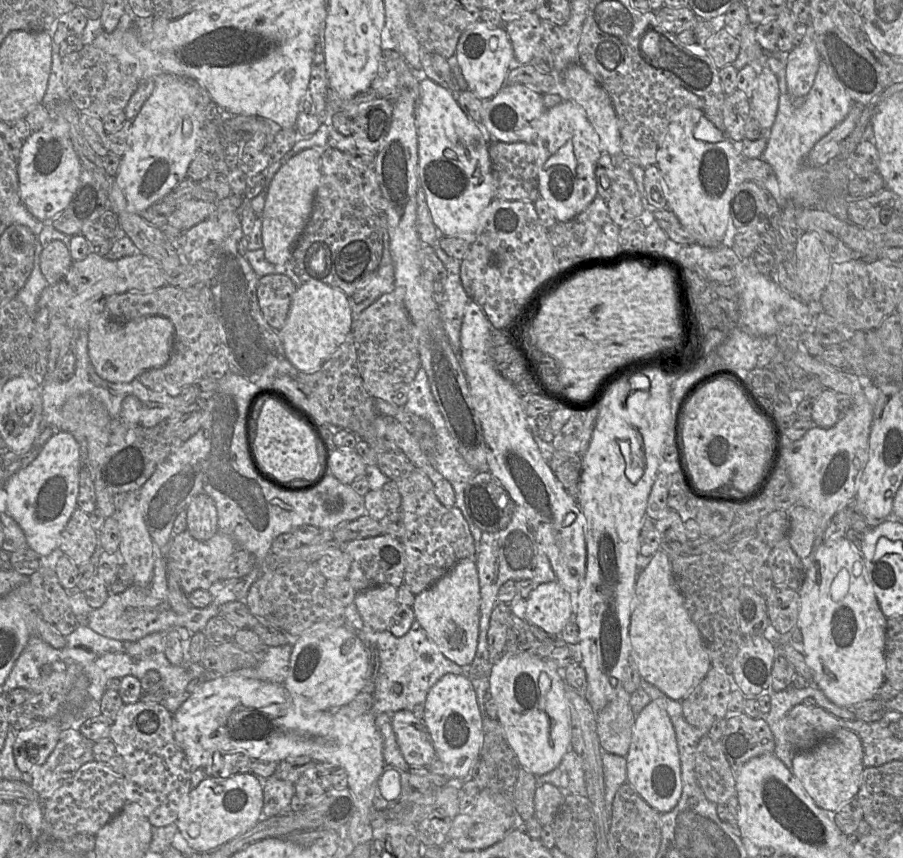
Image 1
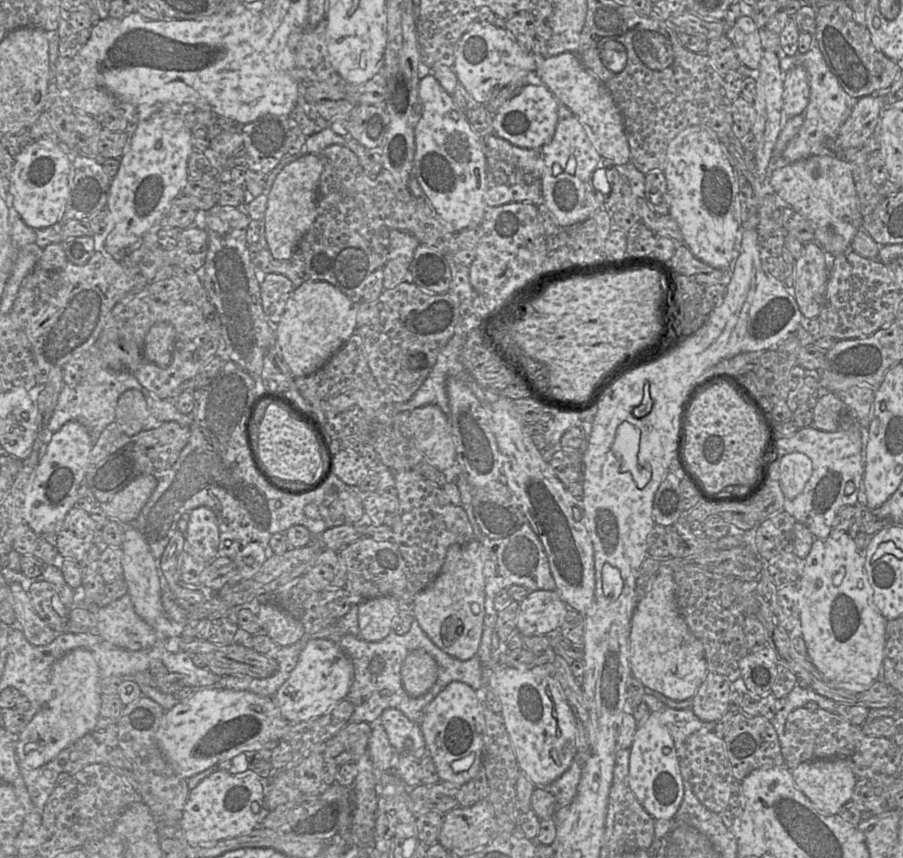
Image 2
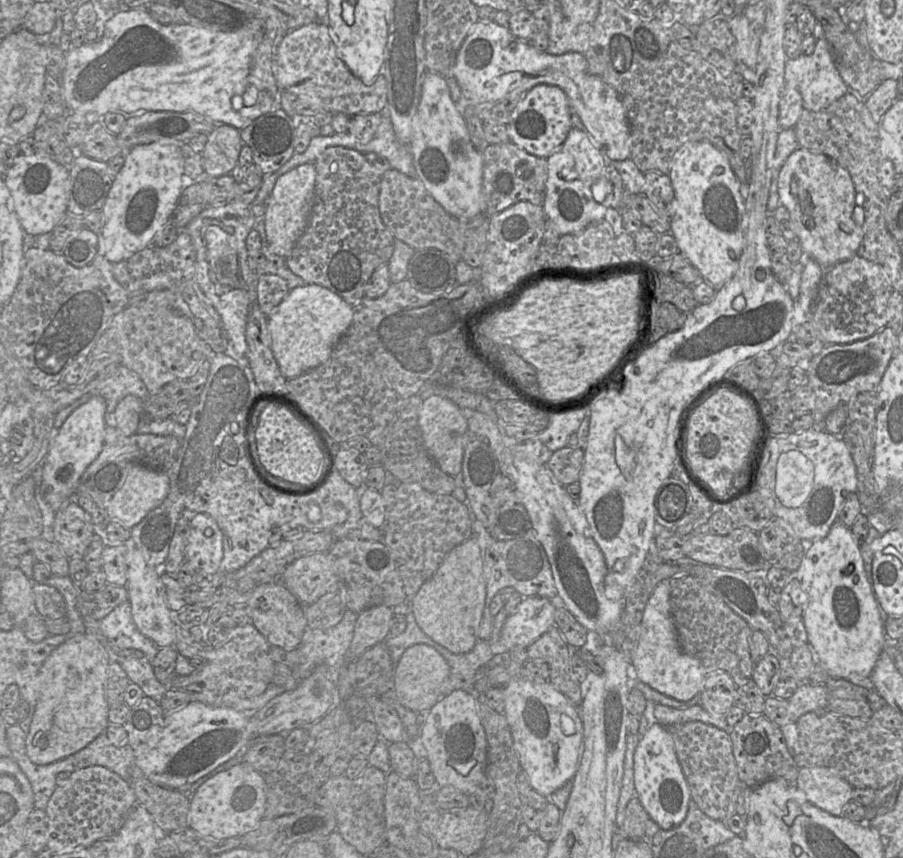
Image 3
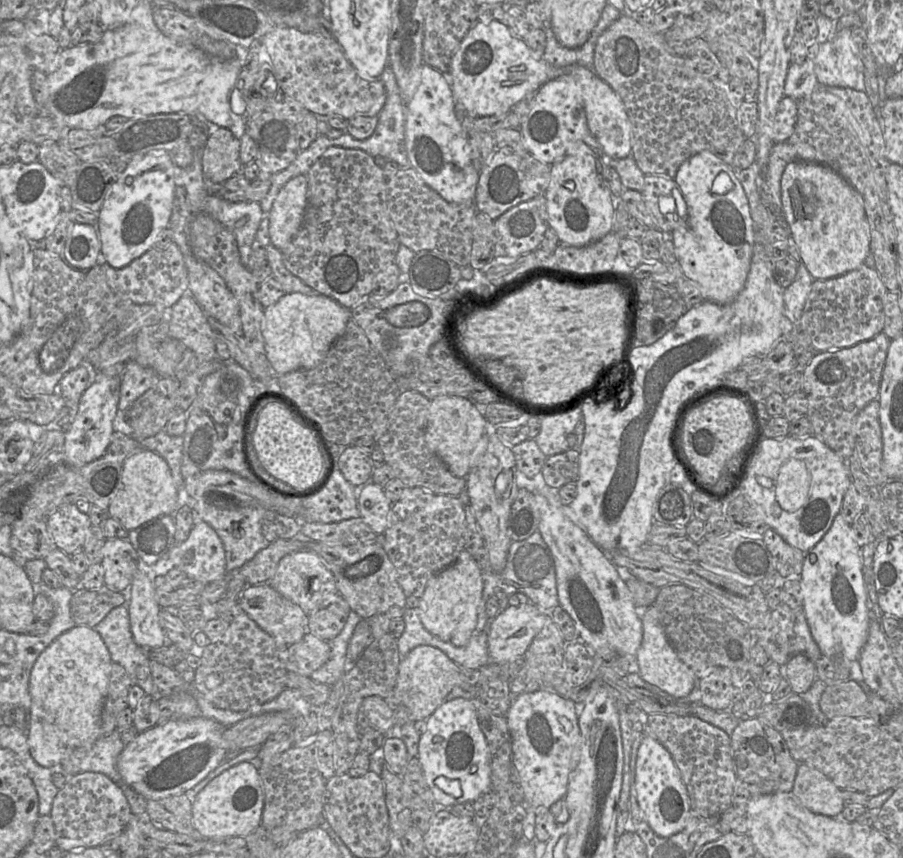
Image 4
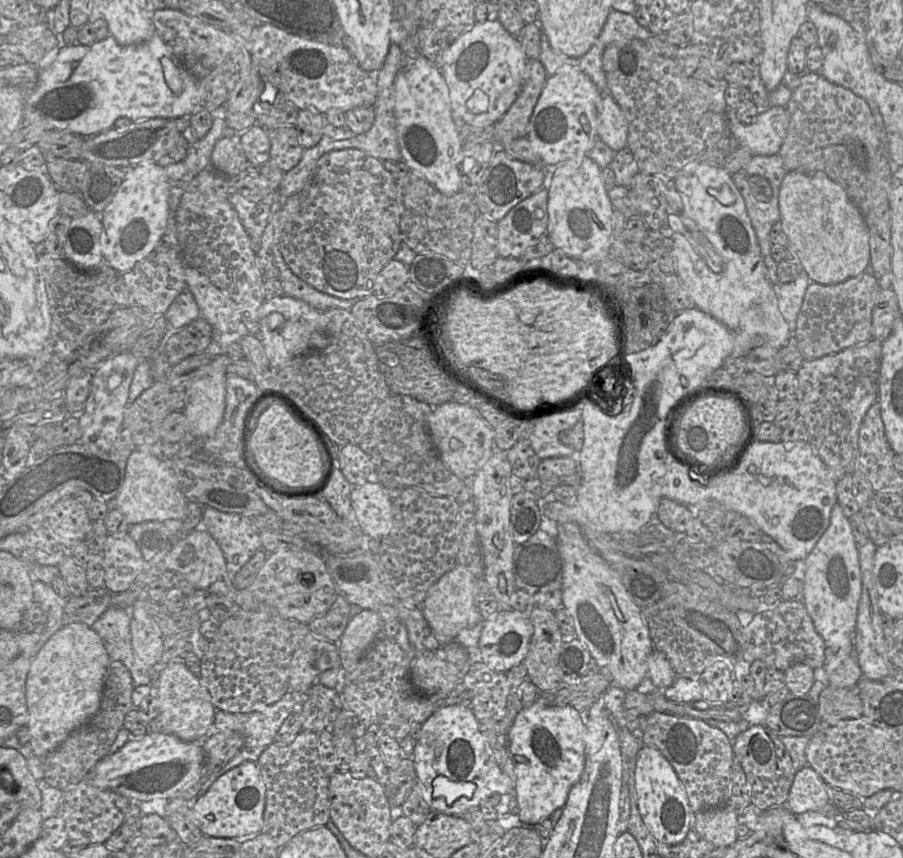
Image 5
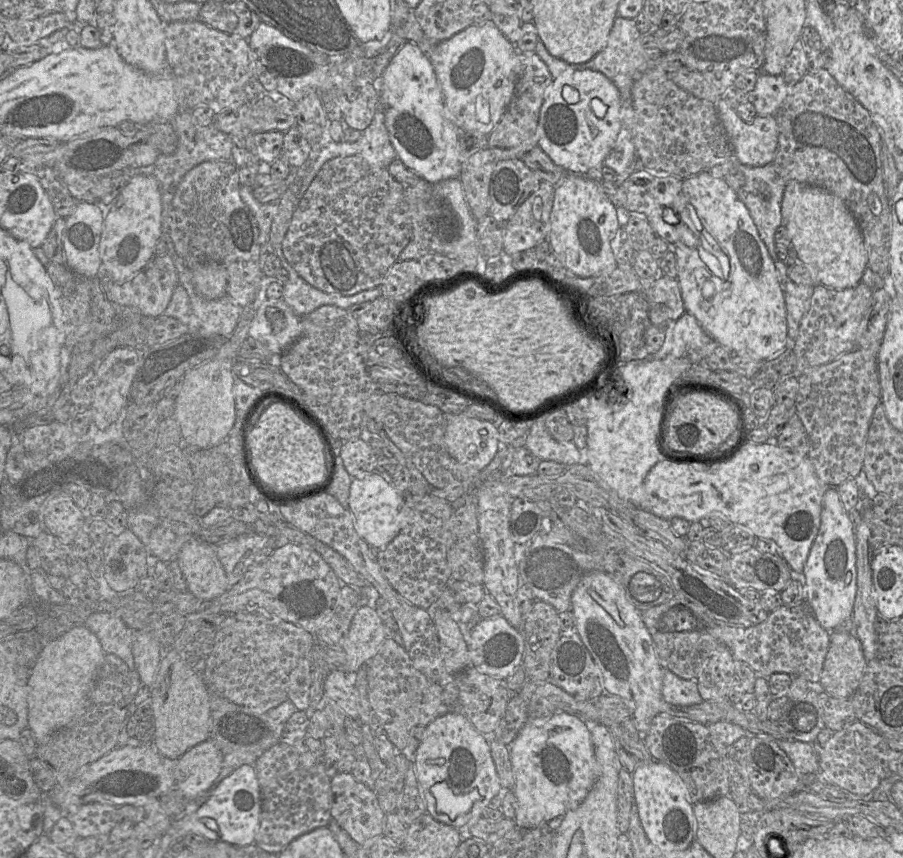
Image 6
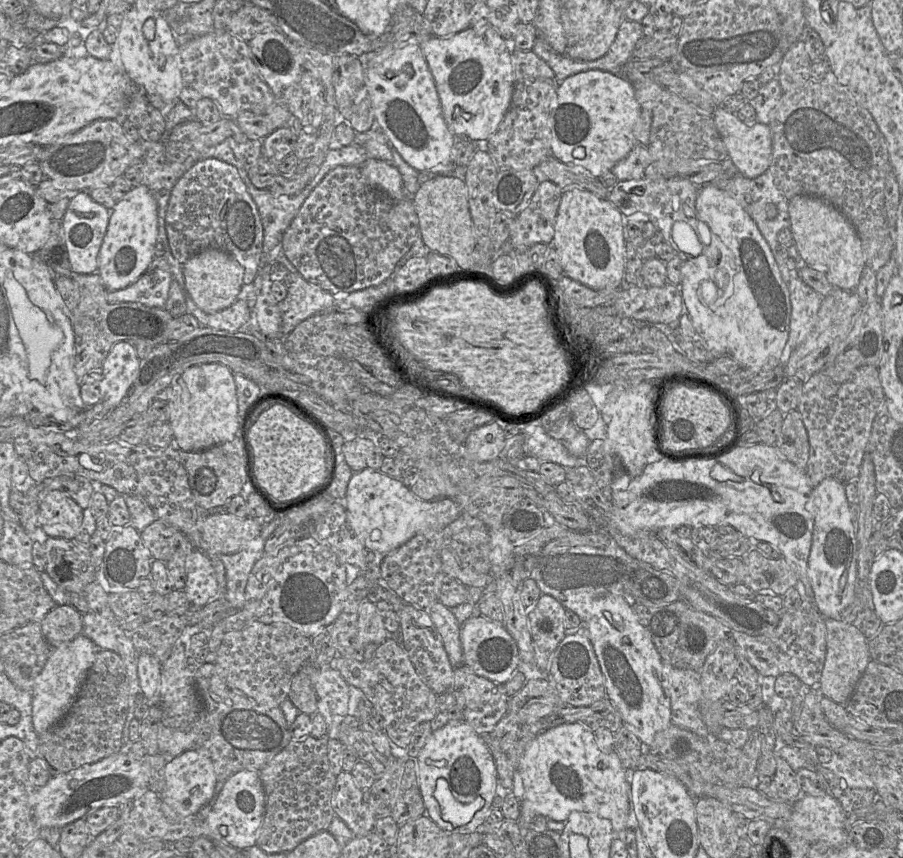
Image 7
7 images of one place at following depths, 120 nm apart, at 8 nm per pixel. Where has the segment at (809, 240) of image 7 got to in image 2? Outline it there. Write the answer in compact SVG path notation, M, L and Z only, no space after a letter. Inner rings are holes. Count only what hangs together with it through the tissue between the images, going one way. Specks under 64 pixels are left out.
M818 154L784 167L777 167L769 176L769 185L776 194L811 222L815 241L830 258L851 249L855 235L862 228L863 216L851 165L842 155Z

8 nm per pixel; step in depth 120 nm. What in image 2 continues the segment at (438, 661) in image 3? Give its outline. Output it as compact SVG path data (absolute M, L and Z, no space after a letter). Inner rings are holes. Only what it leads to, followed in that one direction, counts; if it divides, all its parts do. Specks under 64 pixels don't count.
M420 649L409 653L401 668L402 686L411 697L426 694L435 684L437 676L435 659Z

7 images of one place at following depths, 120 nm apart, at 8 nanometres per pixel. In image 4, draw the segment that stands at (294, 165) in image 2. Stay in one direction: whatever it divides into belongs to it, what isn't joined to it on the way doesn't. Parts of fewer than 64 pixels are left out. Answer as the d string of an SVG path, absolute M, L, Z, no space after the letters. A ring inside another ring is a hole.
M301 174L290 179L277 194L268 214L271 243L277 249L285 249L302 225L307 192L307 175Z

